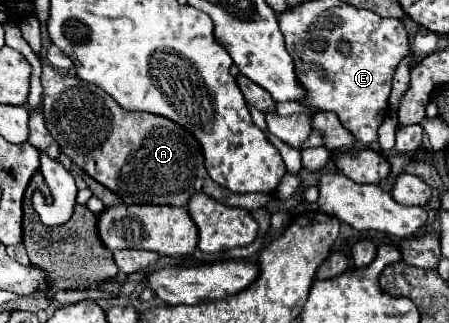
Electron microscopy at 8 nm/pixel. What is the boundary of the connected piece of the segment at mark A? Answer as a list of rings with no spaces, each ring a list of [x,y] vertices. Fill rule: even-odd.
[[[42,61],[41,63],[42,87],[44,87],[42,113],[44,113],[46,129],[50,131],[54,141],[60,145],[60,151],[64,155],[68,155],[92,179],[102,183],[112,193],[120,195],[120,199],[126,205],[152,203],[152,205],[186,207],[194,193],[206,193],[208,197],[216,199],[222,205],[242,207],[246,211],[256,211],[256,209],[266,207],[270,203],[270,197],[264,197],[260,193],[240,195],[240,193],[232,193],[232,191],[220,187],[216,181],[212,181],[204,169],[204,157],[202,157],[198,141],[188,131],[184,131],[180,125],[176,125],[170,119],[164,119],[160,115],[142,113],[142,111],[126,111],[106,91],[100,91],[100,87],[88,85],[86,81],[78,79],[76,75],[62,75],[52,65],[44,64]]]

